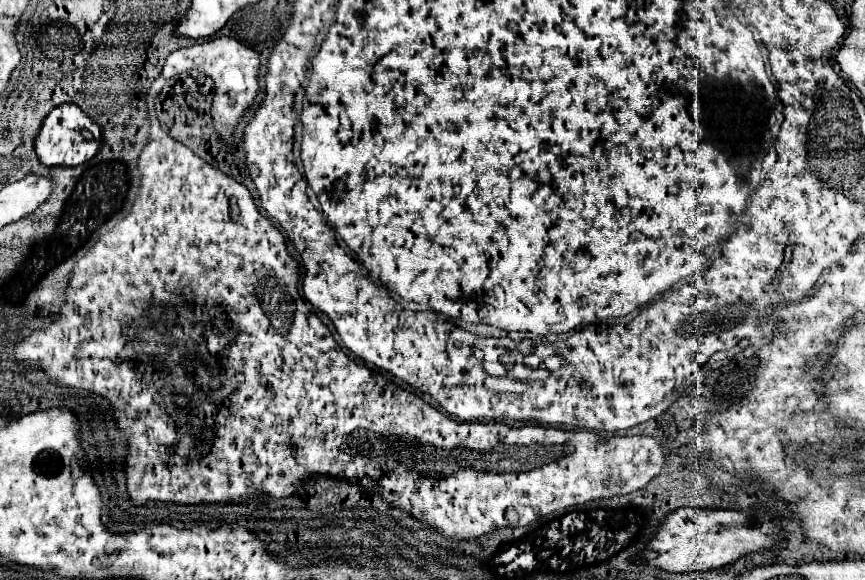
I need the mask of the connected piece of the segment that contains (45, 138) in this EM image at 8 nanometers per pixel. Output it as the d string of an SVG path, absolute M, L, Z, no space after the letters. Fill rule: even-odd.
M64 103L54 107L50 115L40 125L40 131L34 139L34 153L38 161L46 167L76 167L80 163L90 161L102 145L102 129L74 103Z

